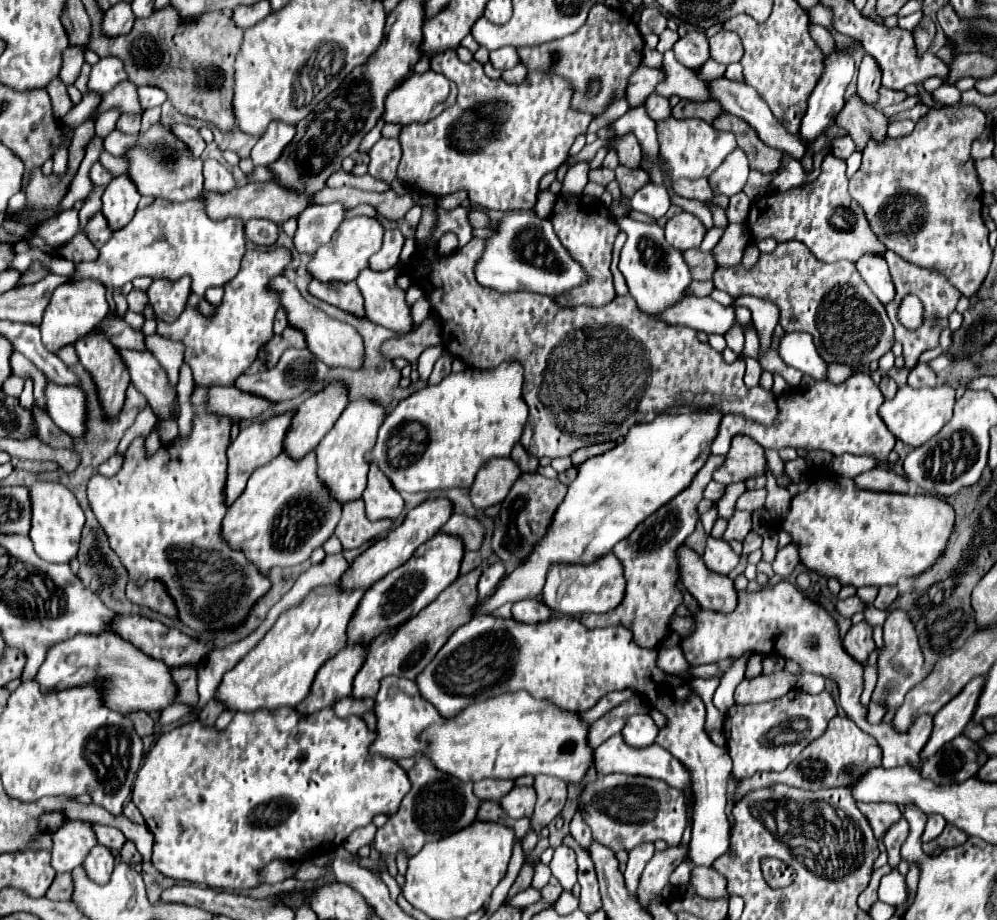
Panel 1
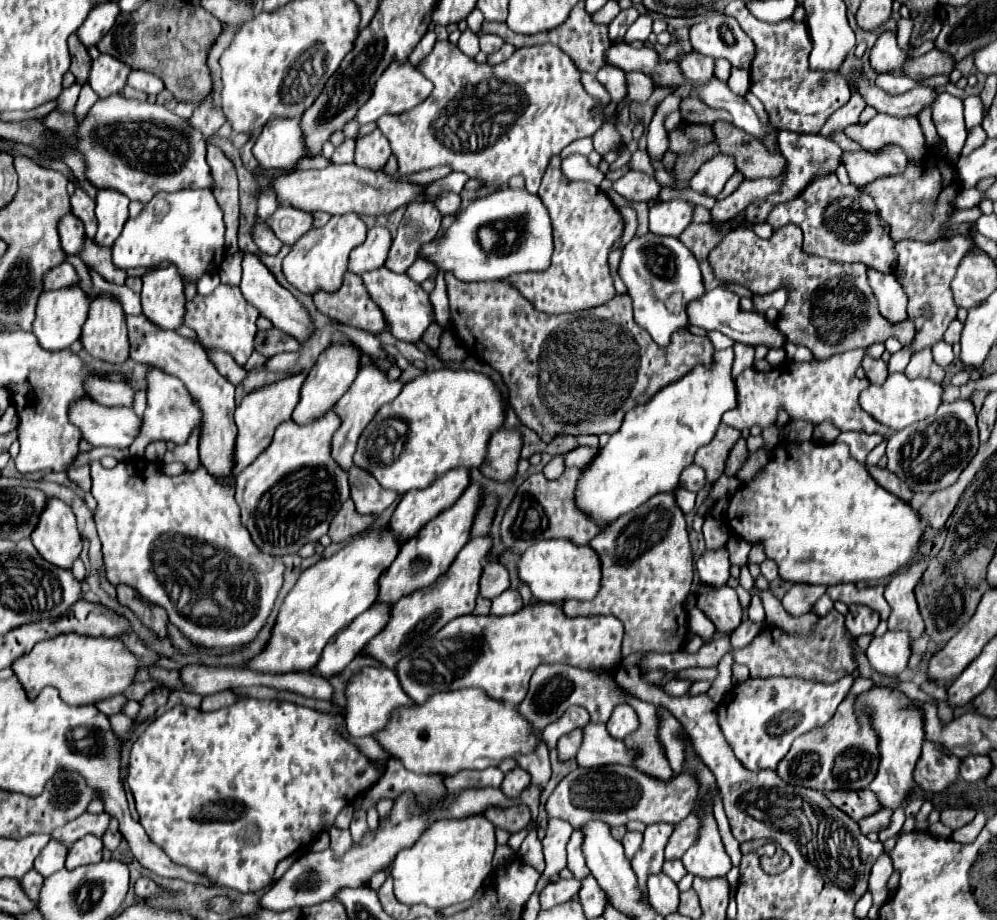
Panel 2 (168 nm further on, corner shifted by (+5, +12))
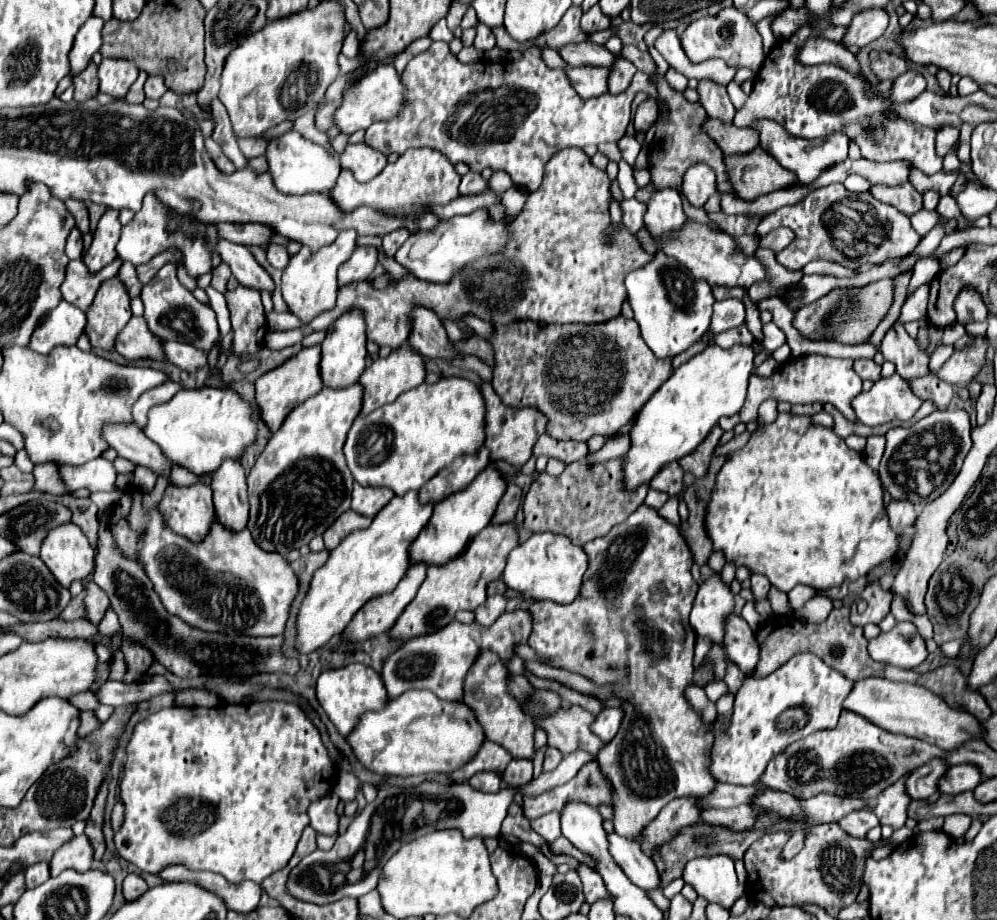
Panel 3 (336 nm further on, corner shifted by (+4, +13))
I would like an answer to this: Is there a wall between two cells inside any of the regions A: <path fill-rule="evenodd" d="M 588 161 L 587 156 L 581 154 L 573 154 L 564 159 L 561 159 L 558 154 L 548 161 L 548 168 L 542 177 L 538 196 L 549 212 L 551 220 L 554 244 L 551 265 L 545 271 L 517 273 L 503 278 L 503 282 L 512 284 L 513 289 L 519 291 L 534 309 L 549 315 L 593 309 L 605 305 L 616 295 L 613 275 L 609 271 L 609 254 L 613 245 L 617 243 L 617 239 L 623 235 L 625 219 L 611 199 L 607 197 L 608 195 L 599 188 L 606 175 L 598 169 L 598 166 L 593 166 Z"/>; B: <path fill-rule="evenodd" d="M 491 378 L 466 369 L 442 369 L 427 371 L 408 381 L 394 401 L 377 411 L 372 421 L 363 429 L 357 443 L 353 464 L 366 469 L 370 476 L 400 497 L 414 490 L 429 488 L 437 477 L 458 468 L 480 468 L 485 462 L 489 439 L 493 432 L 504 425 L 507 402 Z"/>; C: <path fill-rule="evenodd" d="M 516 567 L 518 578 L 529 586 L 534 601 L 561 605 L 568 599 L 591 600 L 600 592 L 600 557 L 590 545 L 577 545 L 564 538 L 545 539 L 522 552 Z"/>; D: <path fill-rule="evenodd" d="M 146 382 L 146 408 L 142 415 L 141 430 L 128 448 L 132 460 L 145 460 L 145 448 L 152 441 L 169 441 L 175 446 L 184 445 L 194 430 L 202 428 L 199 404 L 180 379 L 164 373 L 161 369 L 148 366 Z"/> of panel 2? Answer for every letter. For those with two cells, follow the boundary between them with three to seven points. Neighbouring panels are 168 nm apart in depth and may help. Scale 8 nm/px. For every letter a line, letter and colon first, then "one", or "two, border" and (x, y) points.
A: two, border (562, 159), (560, 170), (568, 178), (591, 182), (598, 188)
B: one
C: one
D: one

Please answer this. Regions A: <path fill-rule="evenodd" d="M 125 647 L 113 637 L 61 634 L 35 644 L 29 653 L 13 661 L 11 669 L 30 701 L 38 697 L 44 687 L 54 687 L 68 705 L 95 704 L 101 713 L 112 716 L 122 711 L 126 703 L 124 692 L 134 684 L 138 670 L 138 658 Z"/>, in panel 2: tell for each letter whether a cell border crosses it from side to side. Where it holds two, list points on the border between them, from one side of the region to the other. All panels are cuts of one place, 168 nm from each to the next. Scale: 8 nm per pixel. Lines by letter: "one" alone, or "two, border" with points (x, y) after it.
A: two, border (123, 694), (109, 696), (106, 699), (99, 699), (93, 703)

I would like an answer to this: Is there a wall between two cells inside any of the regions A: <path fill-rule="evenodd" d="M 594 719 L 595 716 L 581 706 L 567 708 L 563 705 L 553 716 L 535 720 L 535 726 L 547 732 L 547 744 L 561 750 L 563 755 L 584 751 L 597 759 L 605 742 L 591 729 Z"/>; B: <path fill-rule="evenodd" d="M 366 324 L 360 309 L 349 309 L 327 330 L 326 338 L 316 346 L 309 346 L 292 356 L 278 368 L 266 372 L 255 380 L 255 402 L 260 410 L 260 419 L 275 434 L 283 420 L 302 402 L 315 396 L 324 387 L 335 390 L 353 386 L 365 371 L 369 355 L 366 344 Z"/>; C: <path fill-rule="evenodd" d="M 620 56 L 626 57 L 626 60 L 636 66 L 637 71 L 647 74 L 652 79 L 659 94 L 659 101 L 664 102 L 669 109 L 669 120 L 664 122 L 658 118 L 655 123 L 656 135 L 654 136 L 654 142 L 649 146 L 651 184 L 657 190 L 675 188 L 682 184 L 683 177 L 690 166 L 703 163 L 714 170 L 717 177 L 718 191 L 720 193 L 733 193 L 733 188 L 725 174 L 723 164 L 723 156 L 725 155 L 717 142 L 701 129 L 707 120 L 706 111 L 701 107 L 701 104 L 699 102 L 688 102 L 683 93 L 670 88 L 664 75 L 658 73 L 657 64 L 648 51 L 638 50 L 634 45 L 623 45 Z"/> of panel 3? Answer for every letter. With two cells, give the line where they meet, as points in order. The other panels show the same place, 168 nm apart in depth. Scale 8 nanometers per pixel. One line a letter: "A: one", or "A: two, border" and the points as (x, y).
A: one
B: two, border (320, 345), (319, 376), (325, 386)
C: one

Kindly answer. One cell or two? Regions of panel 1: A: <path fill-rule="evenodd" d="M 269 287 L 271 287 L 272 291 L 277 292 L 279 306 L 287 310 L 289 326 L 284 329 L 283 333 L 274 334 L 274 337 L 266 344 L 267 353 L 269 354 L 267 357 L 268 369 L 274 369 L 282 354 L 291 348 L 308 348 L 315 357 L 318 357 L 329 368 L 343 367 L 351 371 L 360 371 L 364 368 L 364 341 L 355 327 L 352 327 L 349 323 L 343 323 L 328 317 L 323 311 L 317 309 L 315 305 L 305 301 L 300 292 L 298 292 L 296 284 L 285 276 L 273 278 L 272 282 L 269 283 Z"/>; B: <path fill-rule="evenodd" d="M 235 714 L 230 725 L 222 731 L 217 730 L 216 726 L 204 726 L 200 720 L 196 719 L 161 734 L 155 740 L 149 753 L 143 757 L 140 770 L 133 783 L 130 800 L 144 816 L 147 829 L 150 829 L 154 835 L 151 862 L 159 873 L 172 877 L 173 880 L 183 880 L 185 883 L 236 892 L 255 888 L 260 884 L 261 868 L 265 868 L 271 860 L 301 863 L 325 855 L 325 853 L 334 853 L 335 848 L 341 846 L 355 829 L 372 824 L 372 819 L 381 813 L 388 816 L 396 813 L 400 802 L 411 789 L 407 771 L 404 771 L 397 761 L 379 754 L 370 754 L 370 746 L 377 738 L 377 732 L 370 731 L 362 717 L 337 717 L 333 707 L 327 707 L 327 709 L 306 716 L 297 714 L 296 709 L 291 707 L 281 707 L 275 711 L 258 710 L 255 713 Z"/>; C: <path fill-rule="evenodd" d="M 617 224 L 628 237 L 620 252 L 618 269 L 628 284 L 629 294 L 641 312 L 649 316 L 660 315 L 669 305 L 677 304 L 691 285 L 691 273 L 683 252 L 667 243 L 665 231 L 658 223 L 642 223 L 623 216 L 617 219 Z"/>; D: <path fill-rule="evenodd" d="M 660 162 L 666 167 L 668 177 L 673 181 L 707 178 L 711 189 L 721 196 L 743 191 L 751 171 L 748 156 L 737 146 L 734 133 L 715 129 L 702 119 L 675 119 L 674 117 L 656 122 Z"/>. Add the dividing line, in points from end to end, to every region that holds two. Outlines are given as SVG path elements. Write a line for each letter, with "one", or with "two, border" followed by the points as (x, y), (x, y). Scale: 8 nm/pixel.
A: two, border (289, 326), (292, 325), (302, 334), (307, 347)
B: one
C: one
D: two, border (737, 146), (722, 162), (706, 177)

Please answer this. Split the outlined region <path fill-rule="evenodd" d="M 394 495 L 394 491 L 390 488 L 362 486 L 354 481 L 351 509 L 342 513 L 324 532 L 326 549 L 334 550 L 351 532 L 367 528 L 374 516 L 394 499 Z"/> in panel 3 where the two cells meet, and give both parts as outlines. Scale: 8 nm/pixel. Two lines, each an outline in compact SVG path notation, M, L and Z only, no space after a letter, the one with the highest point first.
M359 482L353 484L351 494L351 510L371 519L394 499L394 491L385 487L362 486Z
M351 509L346 510L346 512L342 513L342 515L329 526L326 532L324 532L323 537L326 549L328 549L328 551L334 550L351 532L367 528L371 522L372 519L367 516L362 516L362 514L358 514L358 512L354 512L354 510Z

